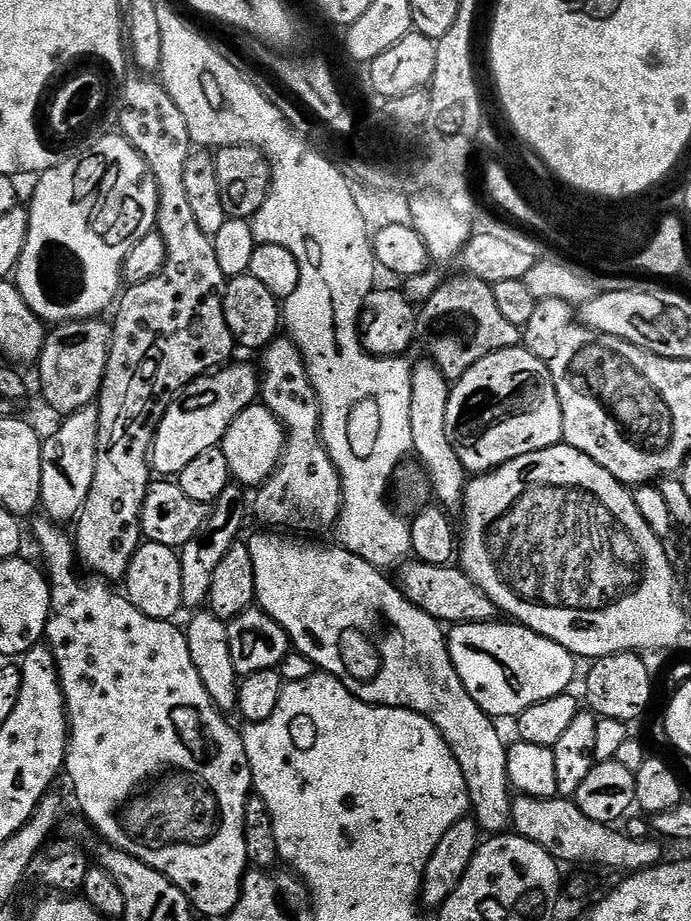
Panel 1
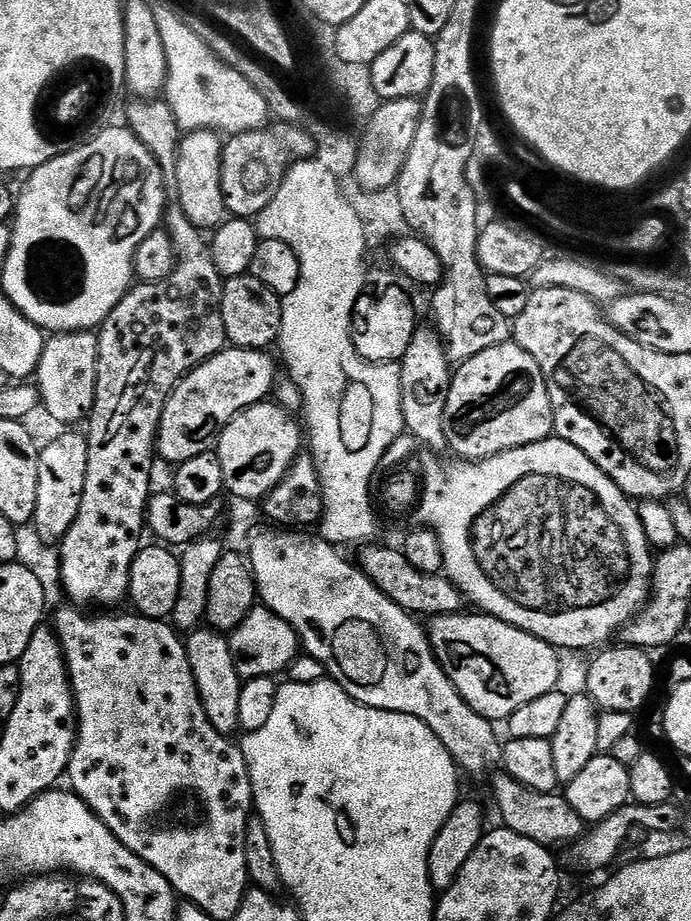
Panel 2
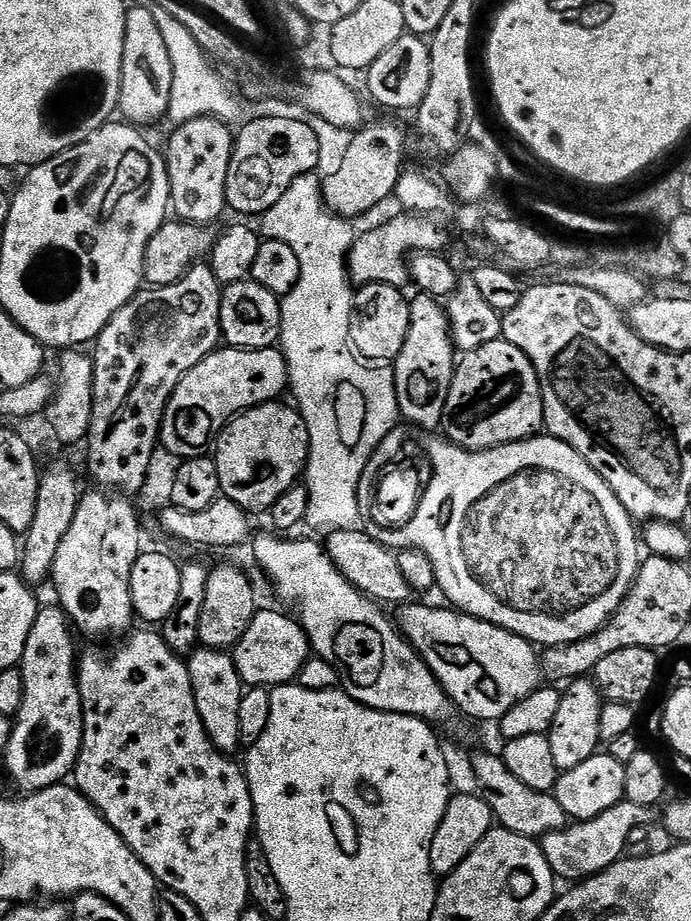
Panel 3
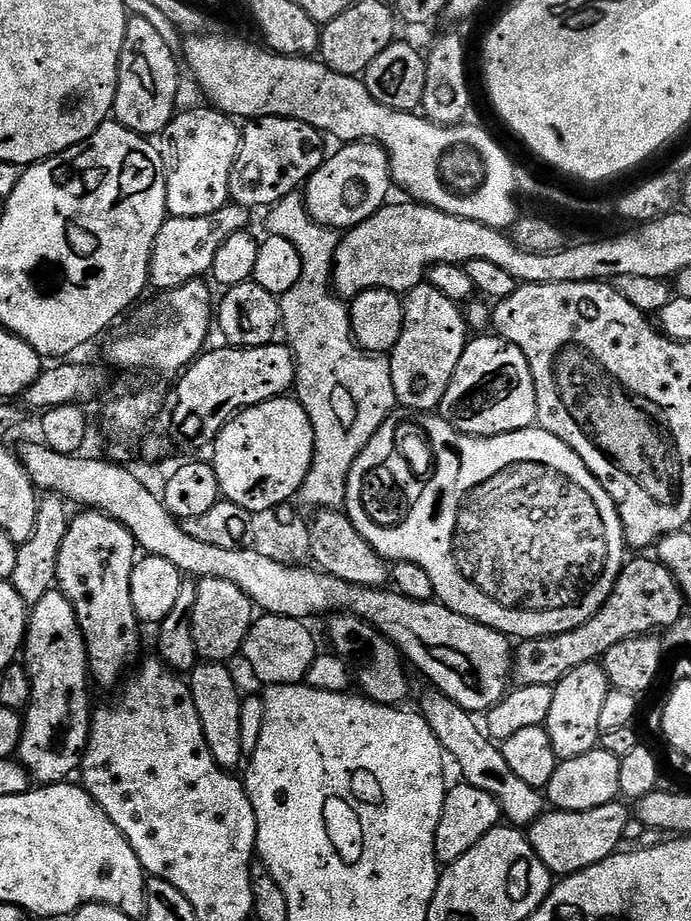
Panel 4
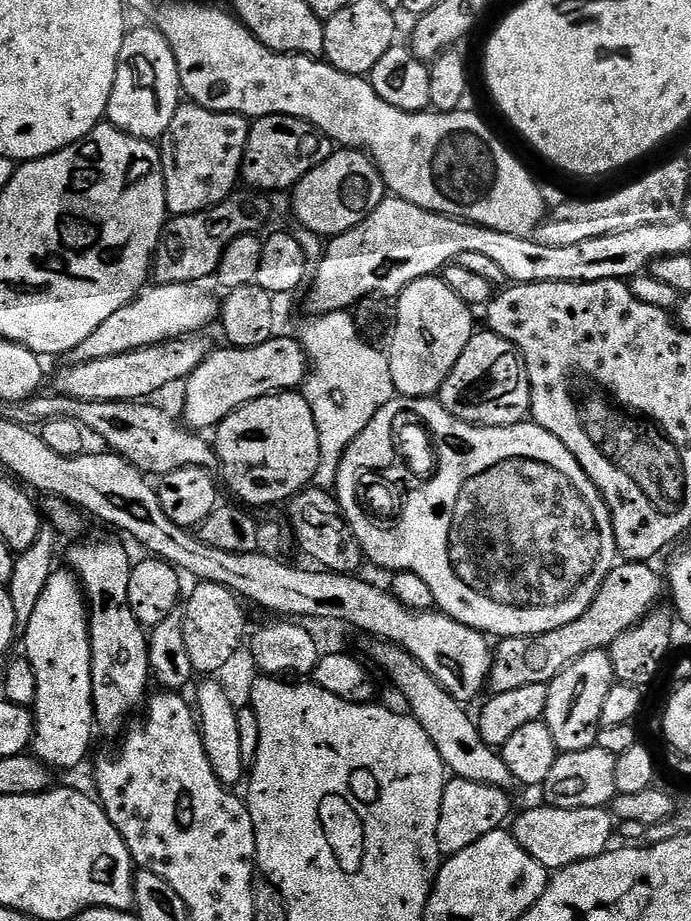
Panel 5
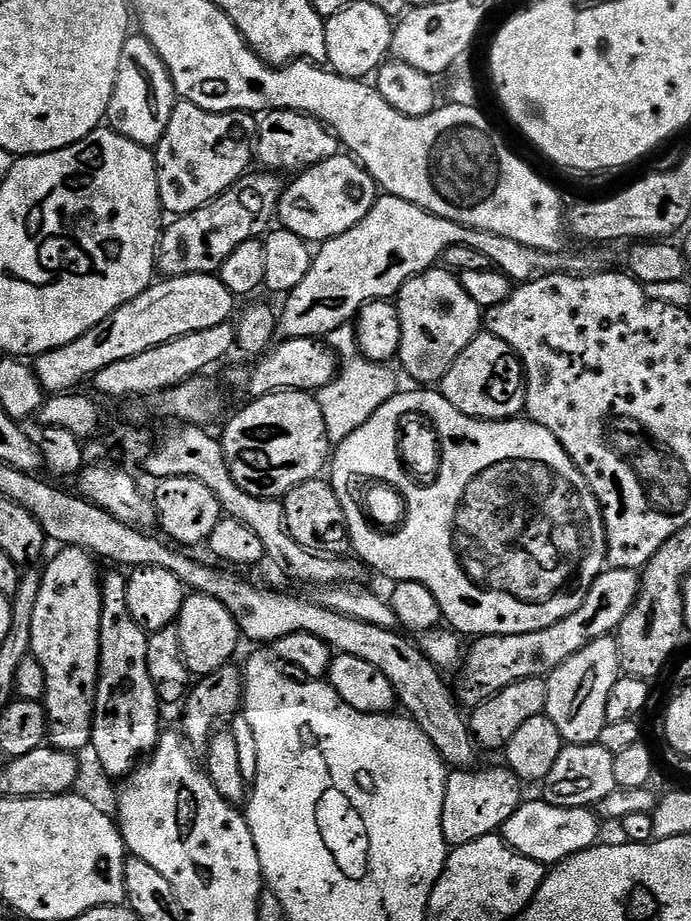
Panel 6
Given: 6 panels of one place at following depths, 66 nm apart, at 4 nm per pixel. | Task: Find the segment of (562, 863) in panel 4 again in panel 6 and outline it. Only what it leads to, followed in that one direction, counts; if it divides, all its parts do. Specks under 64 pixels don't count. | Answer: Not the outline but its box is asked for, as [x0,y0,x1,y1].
[502,798,602,866]

